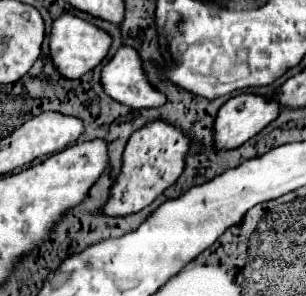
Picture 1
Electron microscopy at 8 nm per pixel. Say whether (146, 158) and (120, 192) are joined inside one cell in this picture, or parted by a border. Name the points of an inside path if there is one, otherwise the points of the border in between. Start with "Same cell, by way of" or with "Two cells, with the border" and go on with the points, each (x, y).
Same cell, by way of (128, 170)

